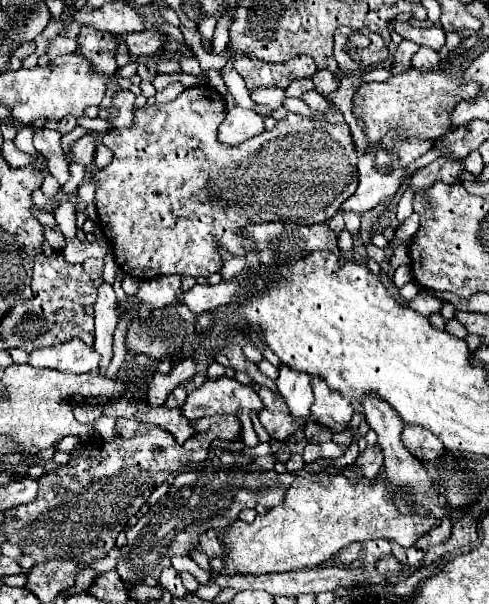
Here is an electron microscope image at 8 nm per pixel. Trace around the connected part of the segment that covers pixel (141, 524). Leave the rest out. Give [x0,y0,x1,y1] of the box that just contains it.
[116,464,286,588]

